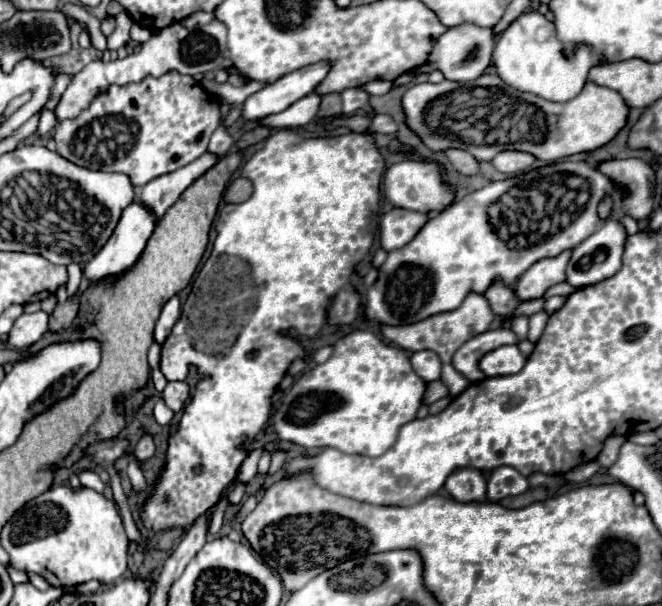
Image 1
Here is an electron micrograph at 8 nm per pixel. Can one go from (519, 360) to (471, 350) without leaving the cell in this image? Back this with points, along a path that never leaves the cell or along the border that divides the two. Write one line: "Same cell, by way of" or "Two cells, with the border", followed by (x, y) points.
Two cells, with the border (486, 377), (486, 374), (479, 366), (481, 358), (501, 346), (518, 345)

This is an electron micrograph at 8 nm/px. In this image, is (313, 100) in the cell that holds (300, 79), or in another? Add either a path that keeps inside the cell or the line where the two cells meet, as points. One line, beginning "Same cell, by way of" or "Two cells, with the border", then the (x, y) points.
Two cells, with the border (258, 121), (261, 118), (265, 118), (265, 116), (282, 112), (303, 96), (316, 91)

